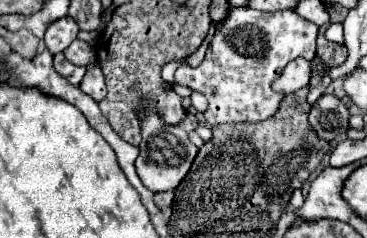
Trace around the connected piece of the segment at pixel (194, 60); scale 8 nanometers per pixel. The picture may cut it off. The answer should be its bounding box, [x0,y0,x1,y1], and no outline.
[185,21,215,67]

